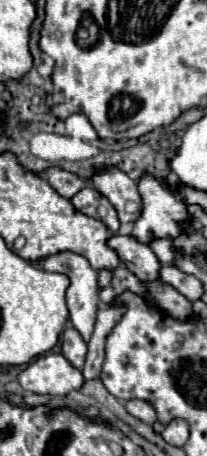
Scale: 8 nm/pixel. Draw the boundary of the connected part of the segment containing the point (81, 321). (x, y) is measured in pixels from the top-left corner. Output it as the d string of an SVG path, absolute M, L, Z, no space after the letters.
M59 252L39 262L47 272L67 274L71 284L67 288L67 308L73 328L81 334L85 342L91 340L95 314L99 306L97 272L91 268L87 258L73 252Z

